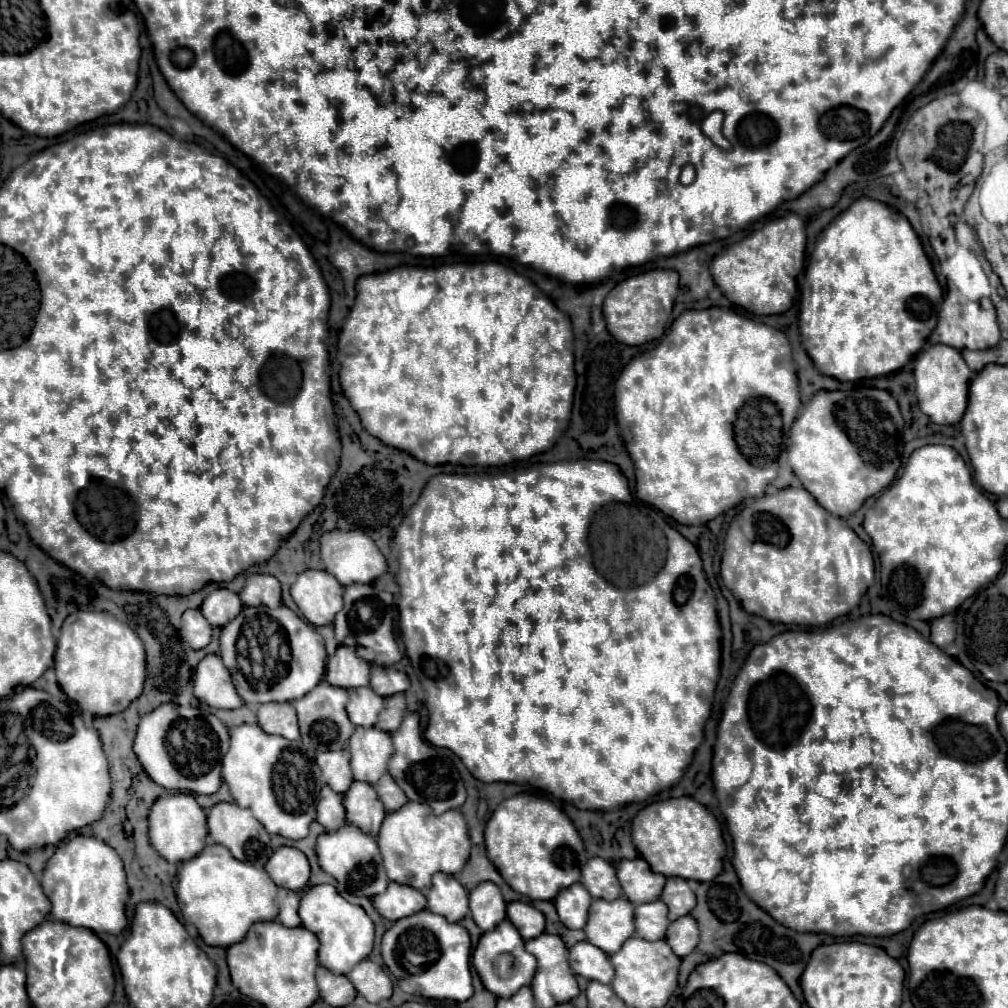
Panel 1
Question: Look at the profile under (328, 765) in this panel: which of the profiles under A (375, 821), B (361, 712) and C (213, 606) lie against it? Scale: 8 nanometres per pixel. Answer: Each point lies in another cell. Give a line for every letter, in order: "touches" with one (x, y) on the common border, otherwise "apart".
A: touches (349, 788)
B: apart
C: apart

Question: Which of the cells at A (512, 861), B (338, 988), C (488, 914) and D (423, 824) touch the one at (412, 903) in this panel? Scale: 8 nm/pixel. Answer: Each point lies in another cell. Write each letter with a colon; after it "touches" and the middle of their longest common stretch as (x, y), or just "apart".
A: apart
B: apart
C: apart
D: touches (407, 885)

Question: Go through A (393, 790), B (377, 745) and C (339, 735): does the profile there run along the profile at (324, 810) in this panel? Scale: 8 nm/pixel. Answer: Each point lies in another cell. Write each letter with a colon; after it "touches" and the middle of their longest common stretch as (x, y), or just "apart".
A: apart
B: apart
C: apart

